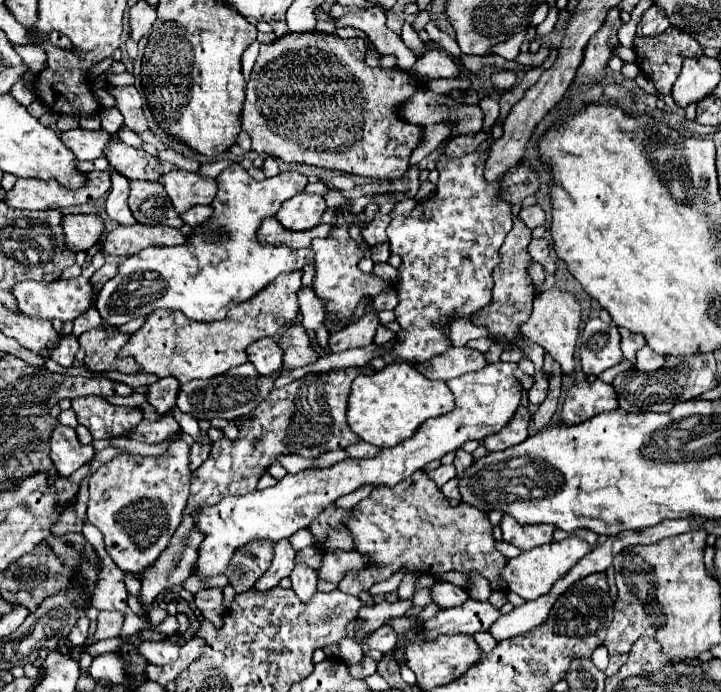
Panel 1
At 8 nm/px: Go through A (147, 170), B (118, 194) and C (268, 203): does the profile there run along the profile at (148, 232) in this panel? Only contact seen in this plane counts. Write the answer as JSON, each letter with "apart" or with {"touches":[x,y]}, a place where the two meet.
{"A":"apart","B":{"touches":[127,224]},"C":{"touches":[154,246]}}

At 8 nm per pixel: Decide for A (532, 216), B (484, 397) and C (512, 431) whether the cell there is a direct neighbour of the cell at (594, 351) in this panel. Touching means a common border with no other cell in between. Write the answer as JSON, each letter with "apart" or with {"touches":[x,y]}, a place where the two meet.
{"A":"apart","B":"apart","C":"apart"}

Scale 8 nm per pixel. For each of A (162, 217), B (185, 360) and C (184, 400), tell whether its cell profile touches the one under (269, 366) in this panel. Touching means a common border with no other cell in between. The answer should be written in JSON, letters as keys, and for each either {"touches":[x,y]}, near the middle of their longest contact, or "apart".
{"A":"apart","B":{"touches":[255,341]},"C":{"touches":[258,372]}}

